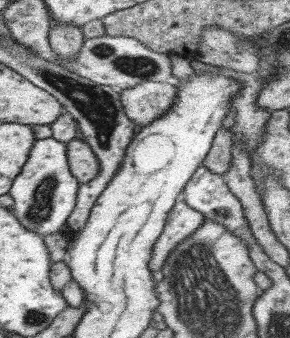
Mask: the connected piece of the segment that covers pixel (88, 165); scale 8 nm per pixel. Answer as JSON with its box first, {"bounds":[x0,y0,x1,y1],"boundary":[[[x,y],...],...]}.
{"bounds":[67,140,100,184],"boundary":[[[70,140],[67,143],[67,157],[71,173],[79,184],[94,181],[100,174],[100,163],[86,141]]]}

